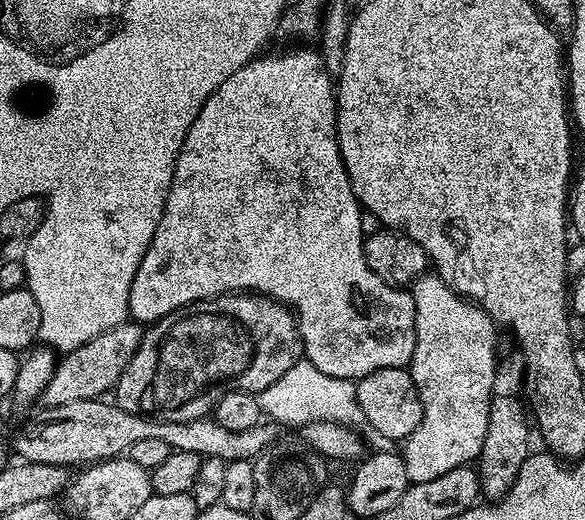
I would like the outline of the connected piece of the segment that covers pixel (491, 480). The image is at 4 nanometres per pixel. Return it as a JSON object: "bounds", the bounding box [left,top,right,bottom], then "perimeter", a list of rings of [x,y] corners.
{"bounds":[475,395,529,502],"perimeter":[[[509,395],[492,396],[489,411],[488,428],[484,444],[481,447],[475,468],[479,477],[480,494],[488,502],[498,502],[511,490],[517,479],[521,465],[527,460],[529,448],[529,415],[526,406]]]}

